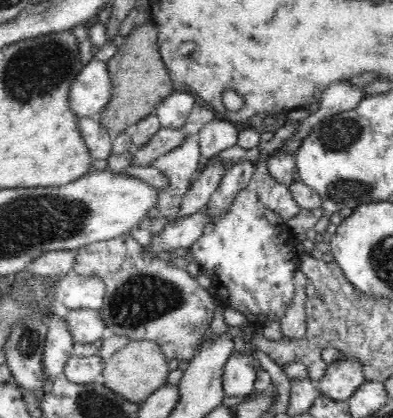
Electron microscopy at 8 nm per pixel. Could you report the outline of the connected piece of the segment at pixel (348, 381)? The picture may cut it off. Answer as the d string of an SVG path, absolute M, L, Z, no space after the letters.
M344 354L342 360L326 367L324 377L316 384L316 389L320 395L347 401L364 382L362 363L356 357Z

